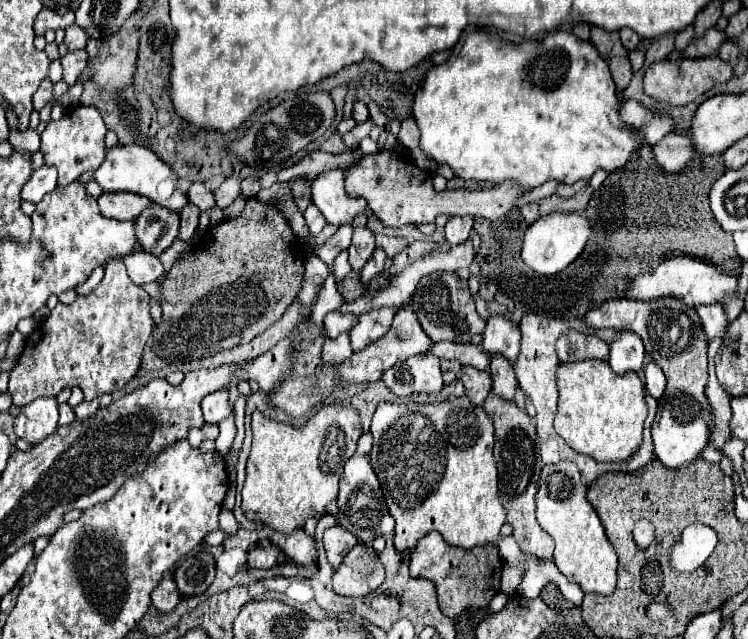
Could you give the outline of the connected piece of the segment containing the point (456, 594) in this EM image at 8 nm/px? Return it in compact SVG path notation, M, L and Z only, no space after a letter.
M426 534L426 538L422 538L422 542L418 542L418 546L412 550L410 558L410 576L428 578L436 584L440 608L452 620L466 608L486 608L490 600L500 592L500 574L502 556L496 544L474 546L474 550L462 550L450 546L438 534Z

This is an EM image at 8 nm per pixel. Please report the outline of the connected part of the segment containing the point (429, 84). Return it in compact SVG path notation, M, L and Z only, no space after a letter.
M476 30L470 32L458 46L452 48L450 58L440 64L434 66L428 74L426 74L426 82L424 86L418 90L416 98L414 98L414 118L416 124L422 132L420 138L420 148L438 164L448 164L456 176L460 178L472 178L472 180L480 180L480 182L494 182L494 184L502 184L508 178L512 182L516 182L518 186L522 186L524 190L532 190L536 186L542 186L548 180L556 180L562 184L574 184L582 178L592 178L592 174L602 168L606 172L614 172L616 168L624 168L624 164L630 160L630 156L634 152L638 152L644 144L642 136L638 134L638 130L628 128L622 118L620 118L620 98L608 68L608 62L598 54L598 50L594 50L592 42L588 40L578 40L574 38L574 34L570 32L550 32L546 38L542 40L526 40L520 44L514 42L506 42L502 40L498 34L494 32L484 32L484 30Z

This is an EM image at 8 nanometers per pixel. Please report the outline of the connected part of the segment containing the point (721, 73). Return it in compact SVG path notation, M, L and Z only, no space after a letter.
M706 56L706 58L678 58L678 60L660 60L646 68L644 76L644 92L658 102L668 102L672 106L684 106L698 96L702 96L706 90L710 90L716 84L728 82L732 78L732 66L724 62L720 56Z

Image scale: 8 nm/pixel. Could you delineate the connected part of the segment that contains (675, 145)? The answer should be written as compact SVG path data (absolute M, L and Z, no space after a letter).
M676 132L666 134L666 138L654 144L652 150L664 172L678 172L696 156L690 134L676 134Z

